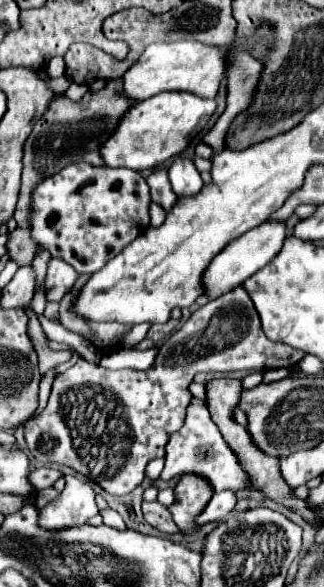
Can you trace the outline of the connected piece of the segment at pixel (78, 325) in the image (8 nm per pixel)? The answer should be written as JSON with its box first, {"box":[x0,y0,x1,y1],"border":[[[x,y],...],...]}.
{"box":[61,274,91,338],"border":[[[81,274],[79,276],[79,280],[77,280],[77,284],[73,286],[73,290],[61,300],[61,324],[67,328],[67,330],[71,330],[71,332],[77,332],[77,334],[81,334],[83,338],[91,338],[91,328],[87,326],[87,322],[85,320],[81,320],[79,316],[75,316],[75,314],[71,314],[69,312],[69,308],[71,308],[71,302],[75,300],[75,296],[77,296],[77,292],[79,292],[79,288],[87,282],[87,274]]]}

